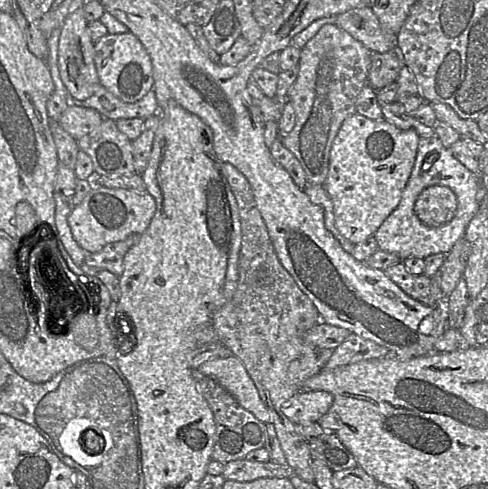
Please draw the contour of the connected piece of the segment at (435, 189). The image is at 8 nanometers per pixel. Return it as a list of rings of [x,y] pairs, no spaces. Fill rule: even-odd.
[[[434,185],[425,188],[414,204],[414,213],[429,227],[439,227],[455,215],[457,199],[451,189]]]

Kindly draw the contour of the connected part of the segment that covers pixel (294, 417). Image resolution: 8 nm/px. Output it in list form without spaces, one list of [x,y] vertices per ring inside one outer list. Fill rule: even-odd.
[[[302,390],[283,404],[284,414],[295,424],[317,422],[330,408],[333,396],[322,390]]]

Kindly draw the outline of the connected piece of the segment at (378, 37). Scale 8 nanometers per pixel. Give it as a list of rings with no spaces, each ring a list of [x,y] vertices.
[[[370,7],[354,8],[338,14],[335,16],[334,24],[348,32],[372,52],[397,51],[397,34],[383,29]]]

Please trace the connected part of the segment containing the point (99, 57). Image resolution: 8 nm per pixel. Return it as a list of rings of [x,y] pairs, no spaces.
[[[130,32],[108,34],[96,40],[94,64],[100,84],[123,102],[137,102],[153,89],[151,58],[140,40]]]

